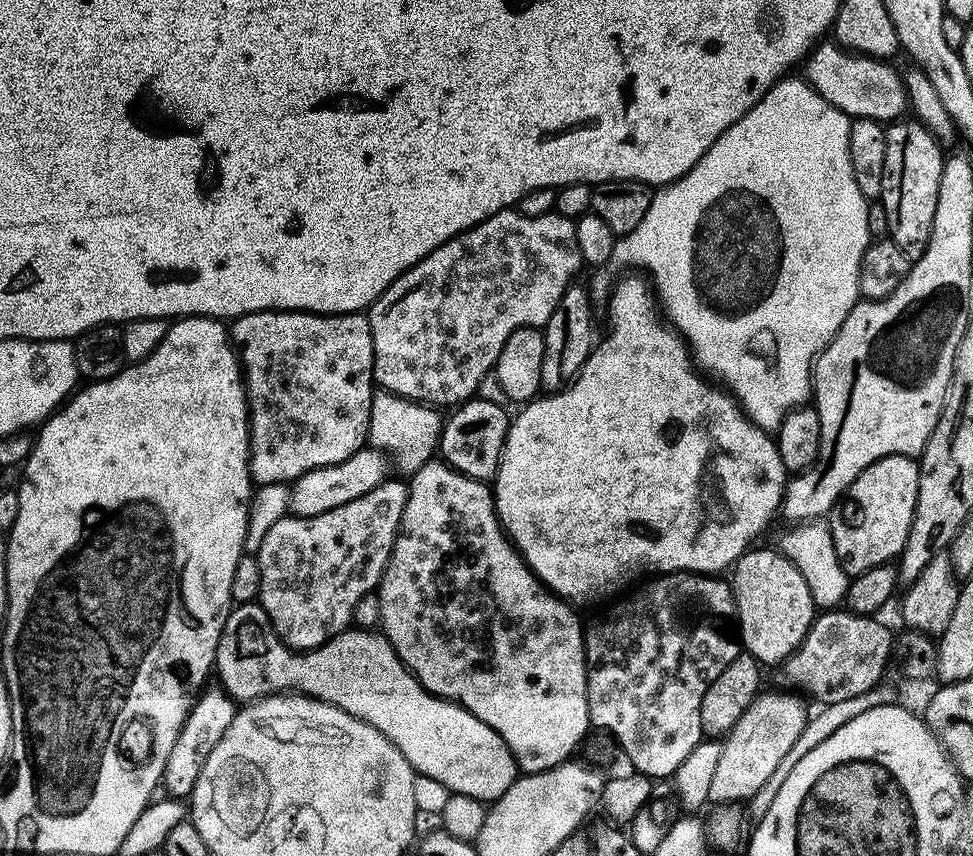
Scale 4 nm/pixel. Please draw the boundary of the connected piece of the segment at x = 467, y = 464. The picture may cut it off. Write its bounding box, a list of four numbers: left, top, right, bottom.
[438,398,510,482]

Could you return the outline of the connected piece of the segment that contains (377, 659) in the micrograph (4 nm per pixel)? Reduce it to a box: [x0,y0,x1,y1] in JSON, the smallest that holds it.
[214,603,517,802]

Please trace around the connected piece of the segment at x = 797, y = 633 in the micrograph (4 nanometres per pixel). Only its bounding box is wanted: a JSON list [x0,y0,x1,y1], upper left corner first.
[730,547,818,666]

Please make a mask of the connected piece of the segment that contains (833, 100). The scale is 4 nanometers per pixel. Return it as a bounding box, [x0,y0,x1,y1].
[802,42,909,122]

